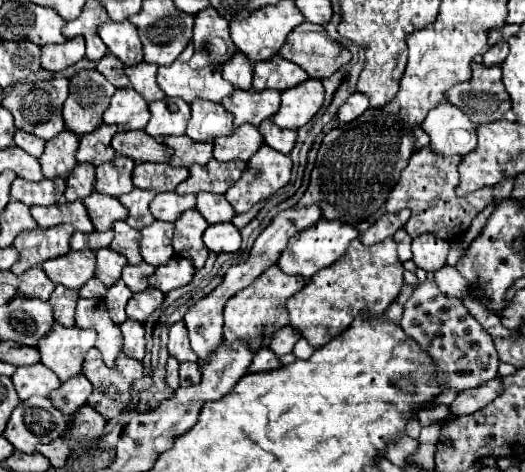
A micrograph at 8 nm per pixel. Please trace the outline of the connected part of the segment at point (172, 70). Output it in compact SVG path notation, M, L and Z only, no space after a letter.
M191 43L185 51L175 59L175 63L167 67L159 67L157 83L167 97L181 97L187 103L193 99L207 99L219 103L223 97L231 95L235 87L221 77L221 67L203 67L191 69L189 57L193 55L195 47Z

